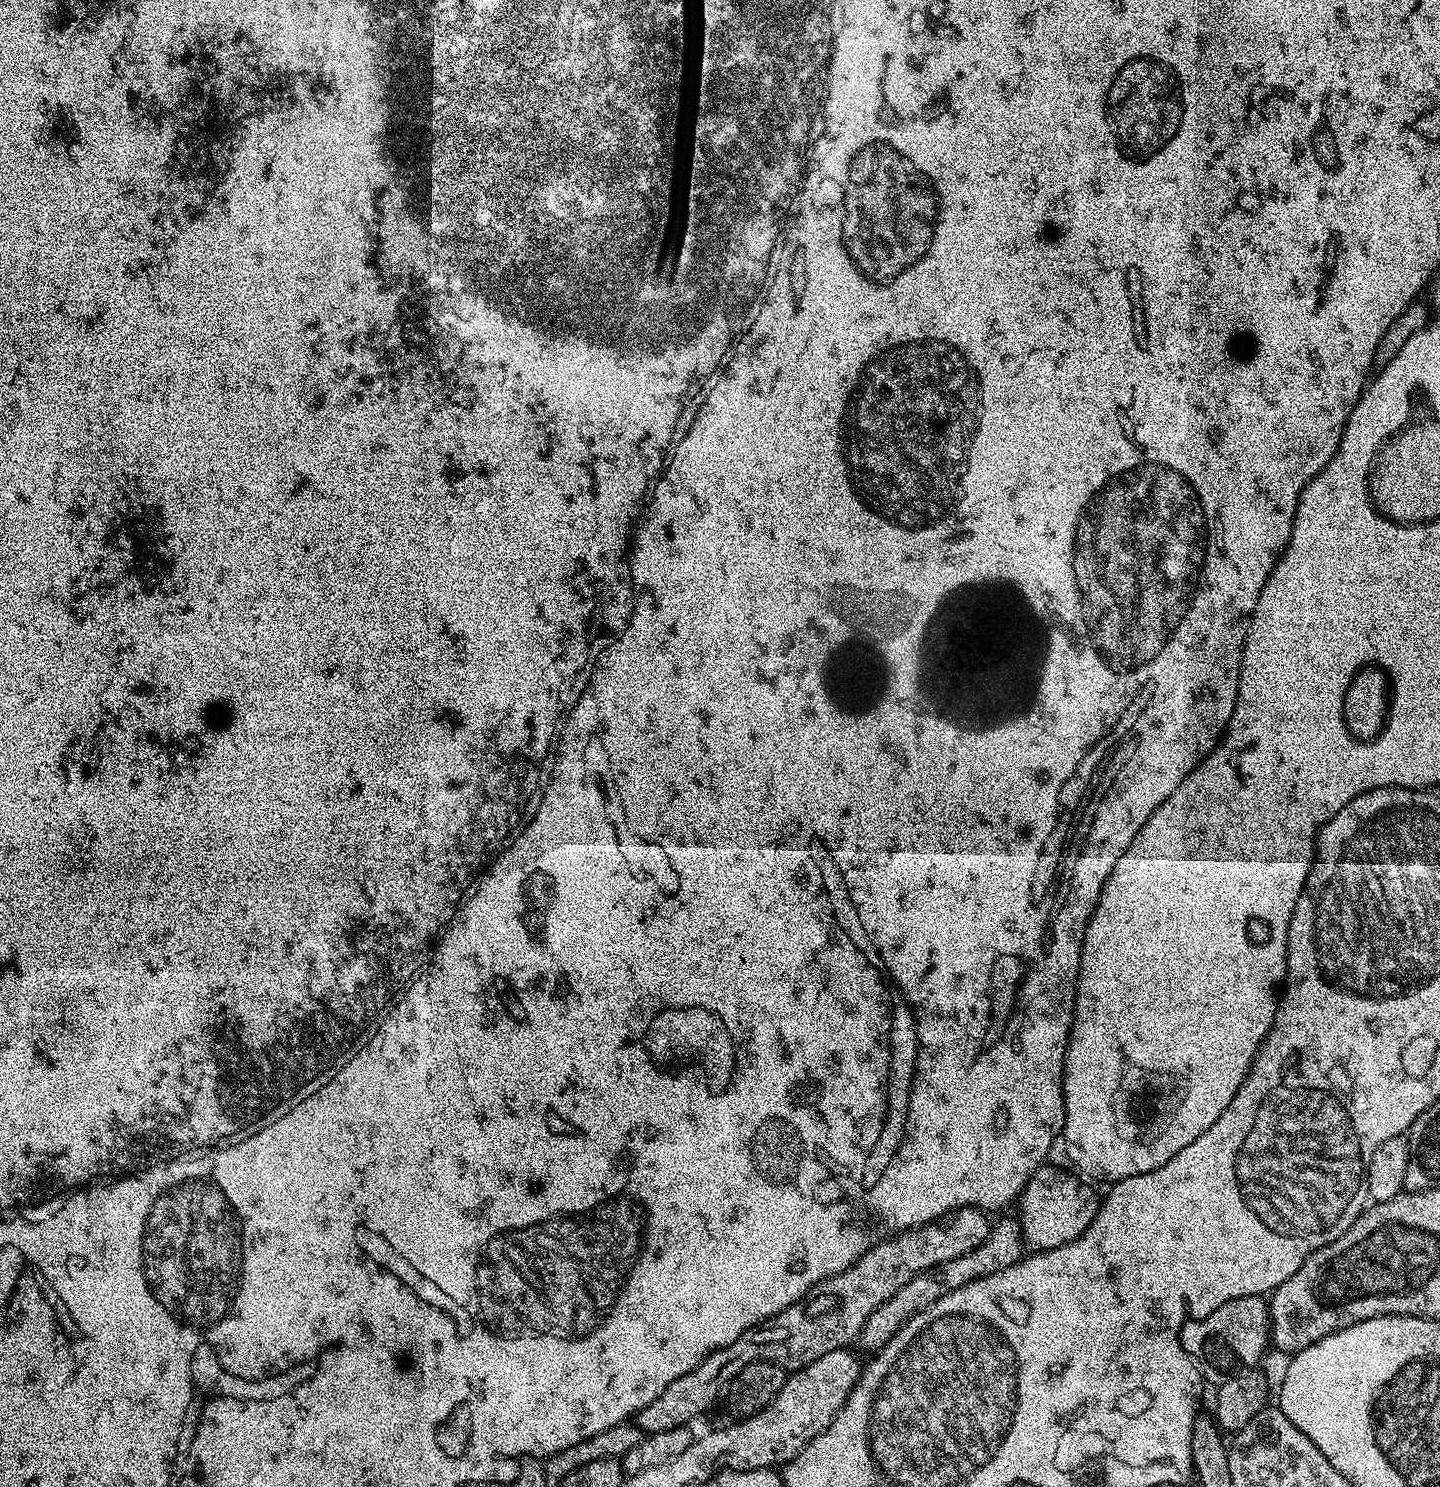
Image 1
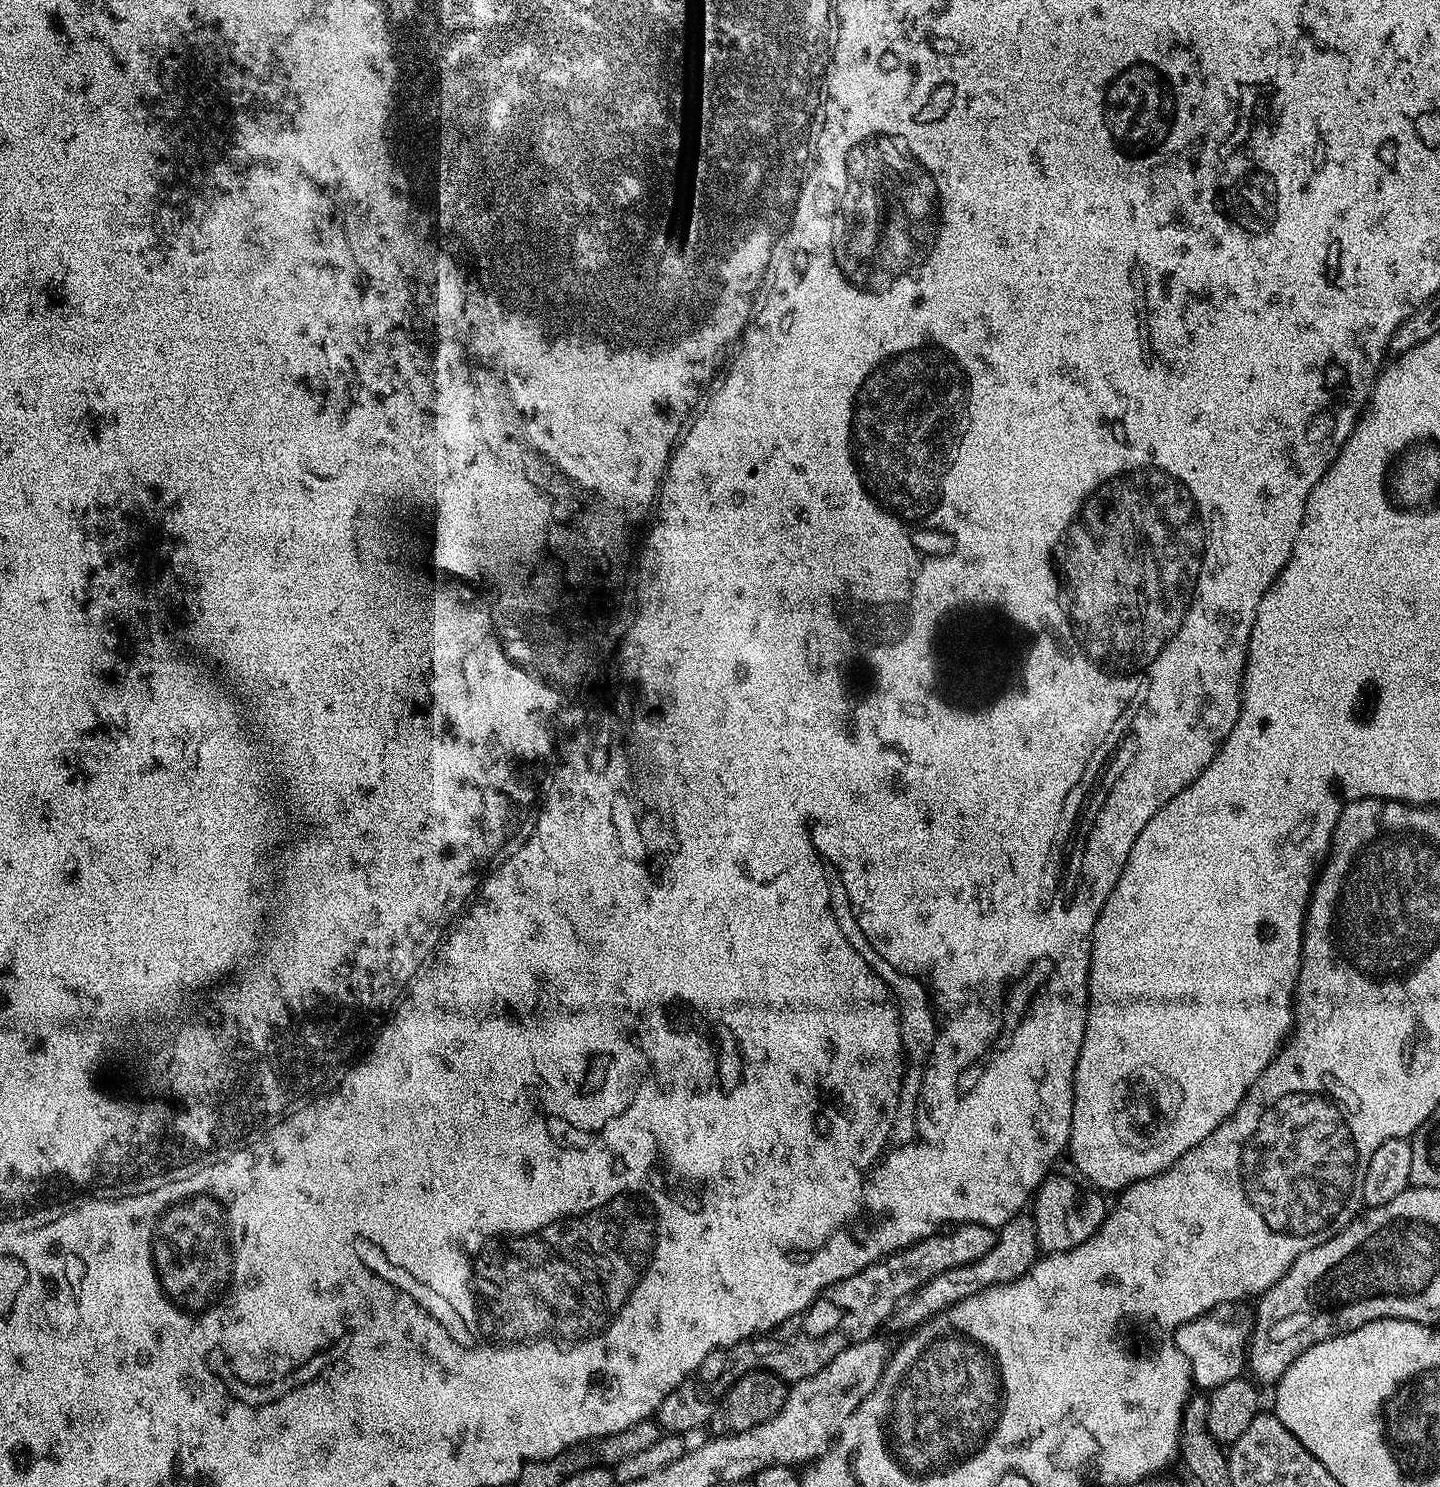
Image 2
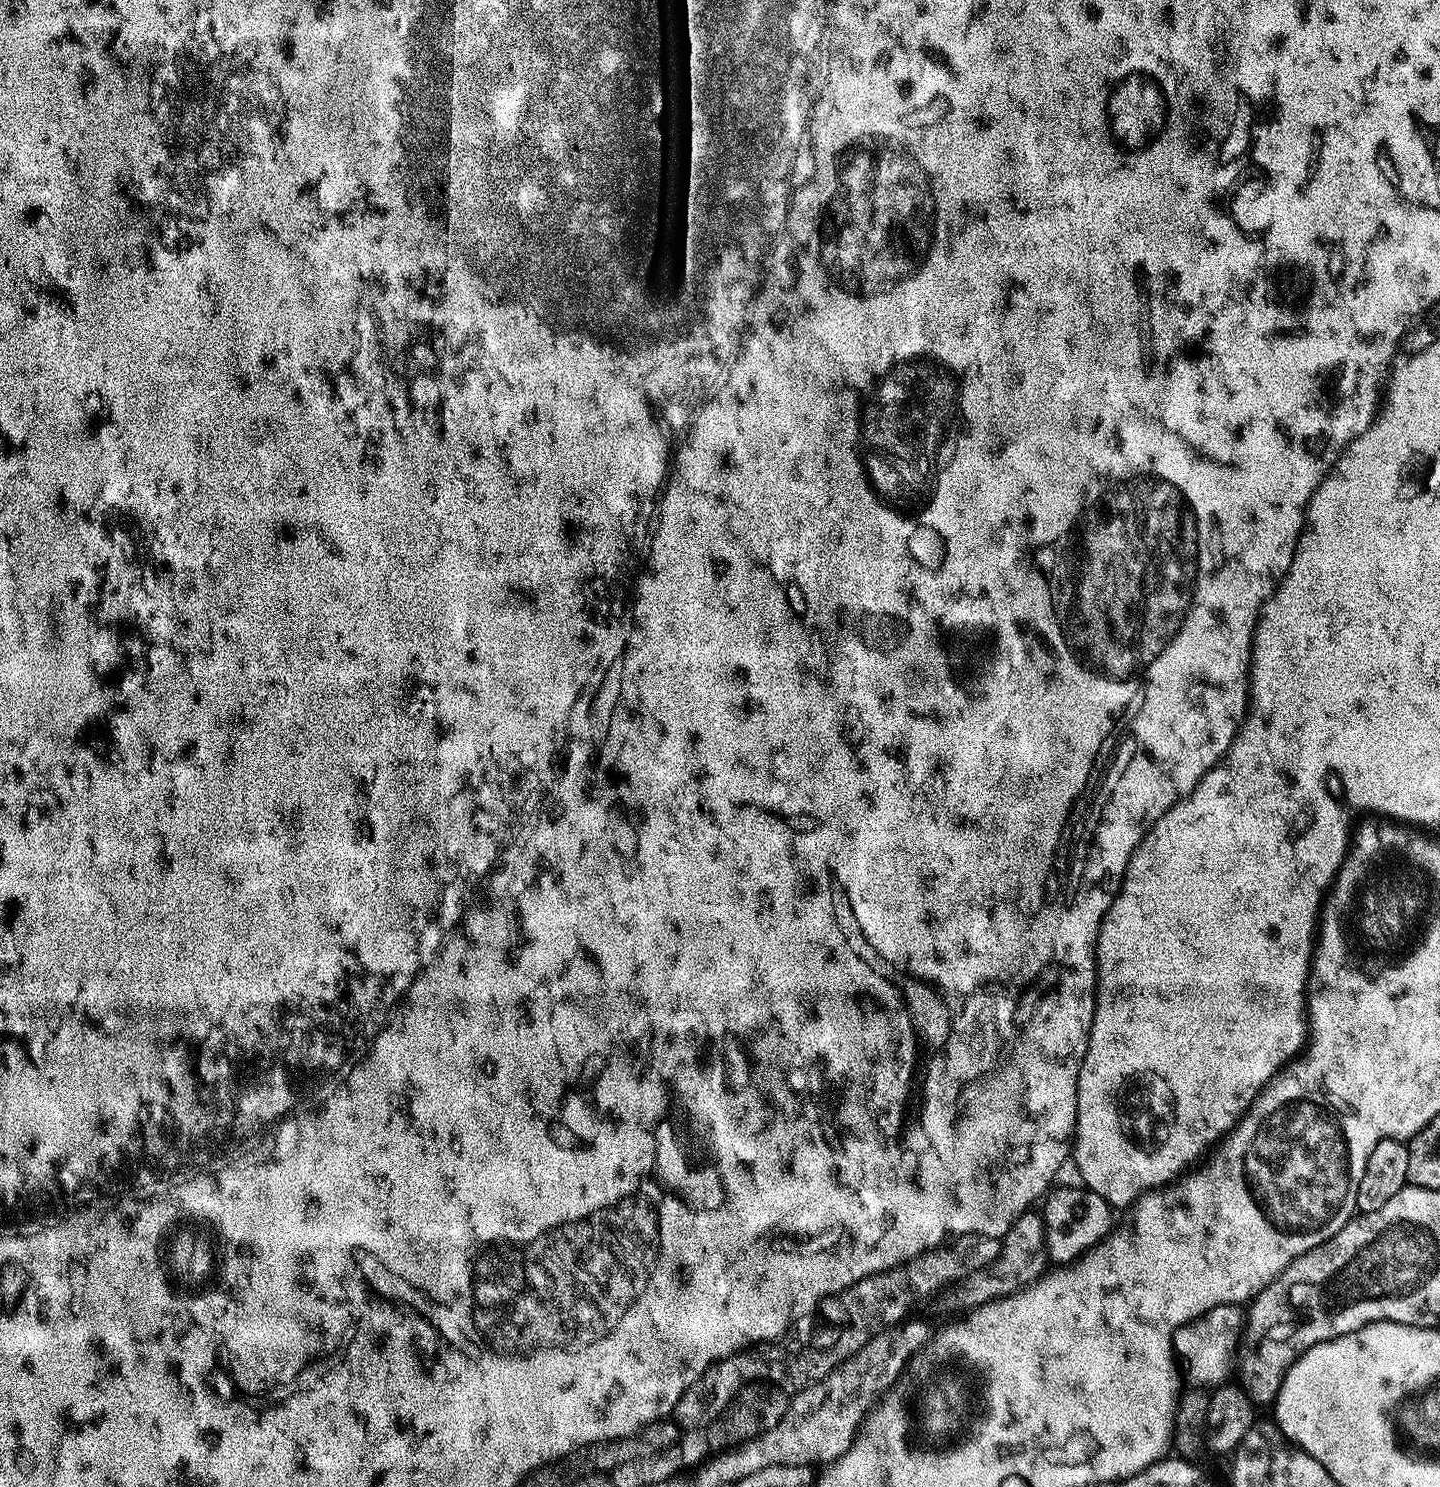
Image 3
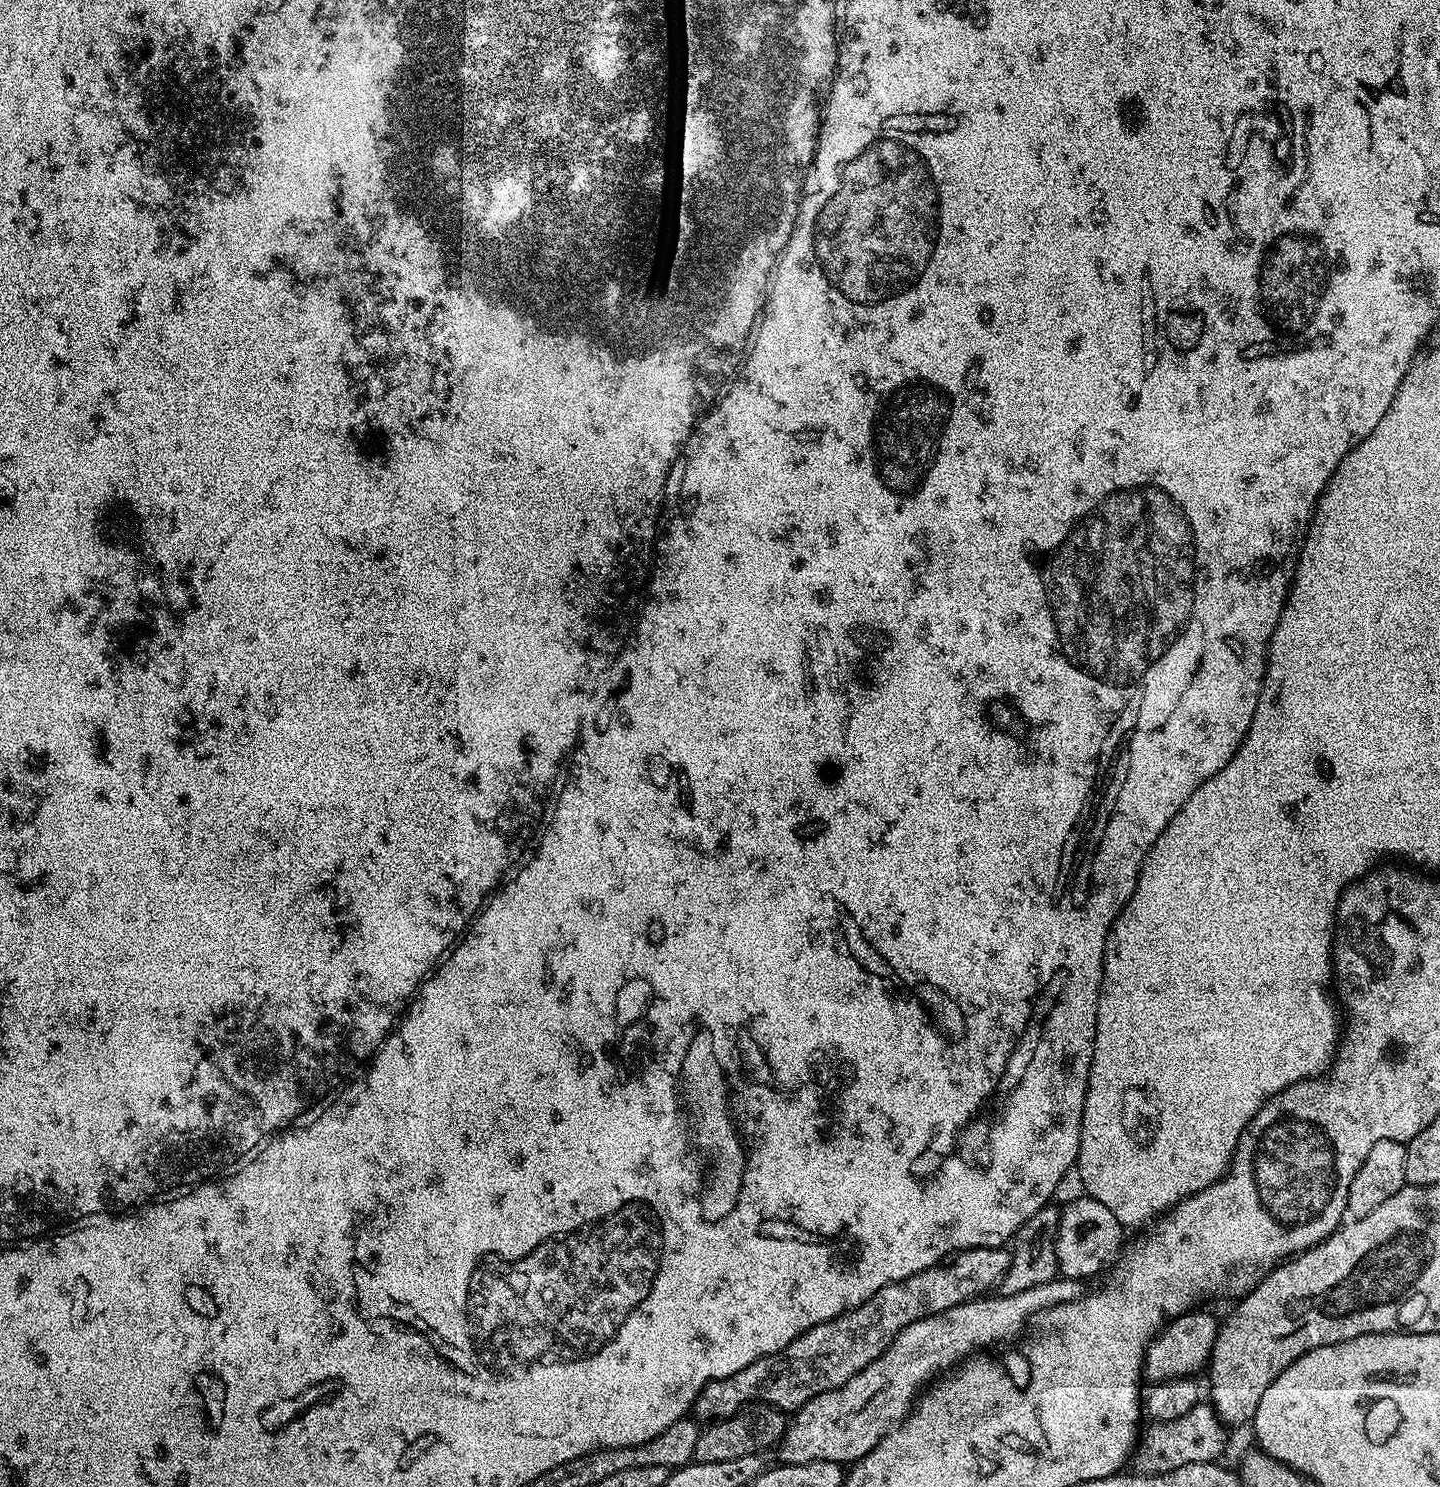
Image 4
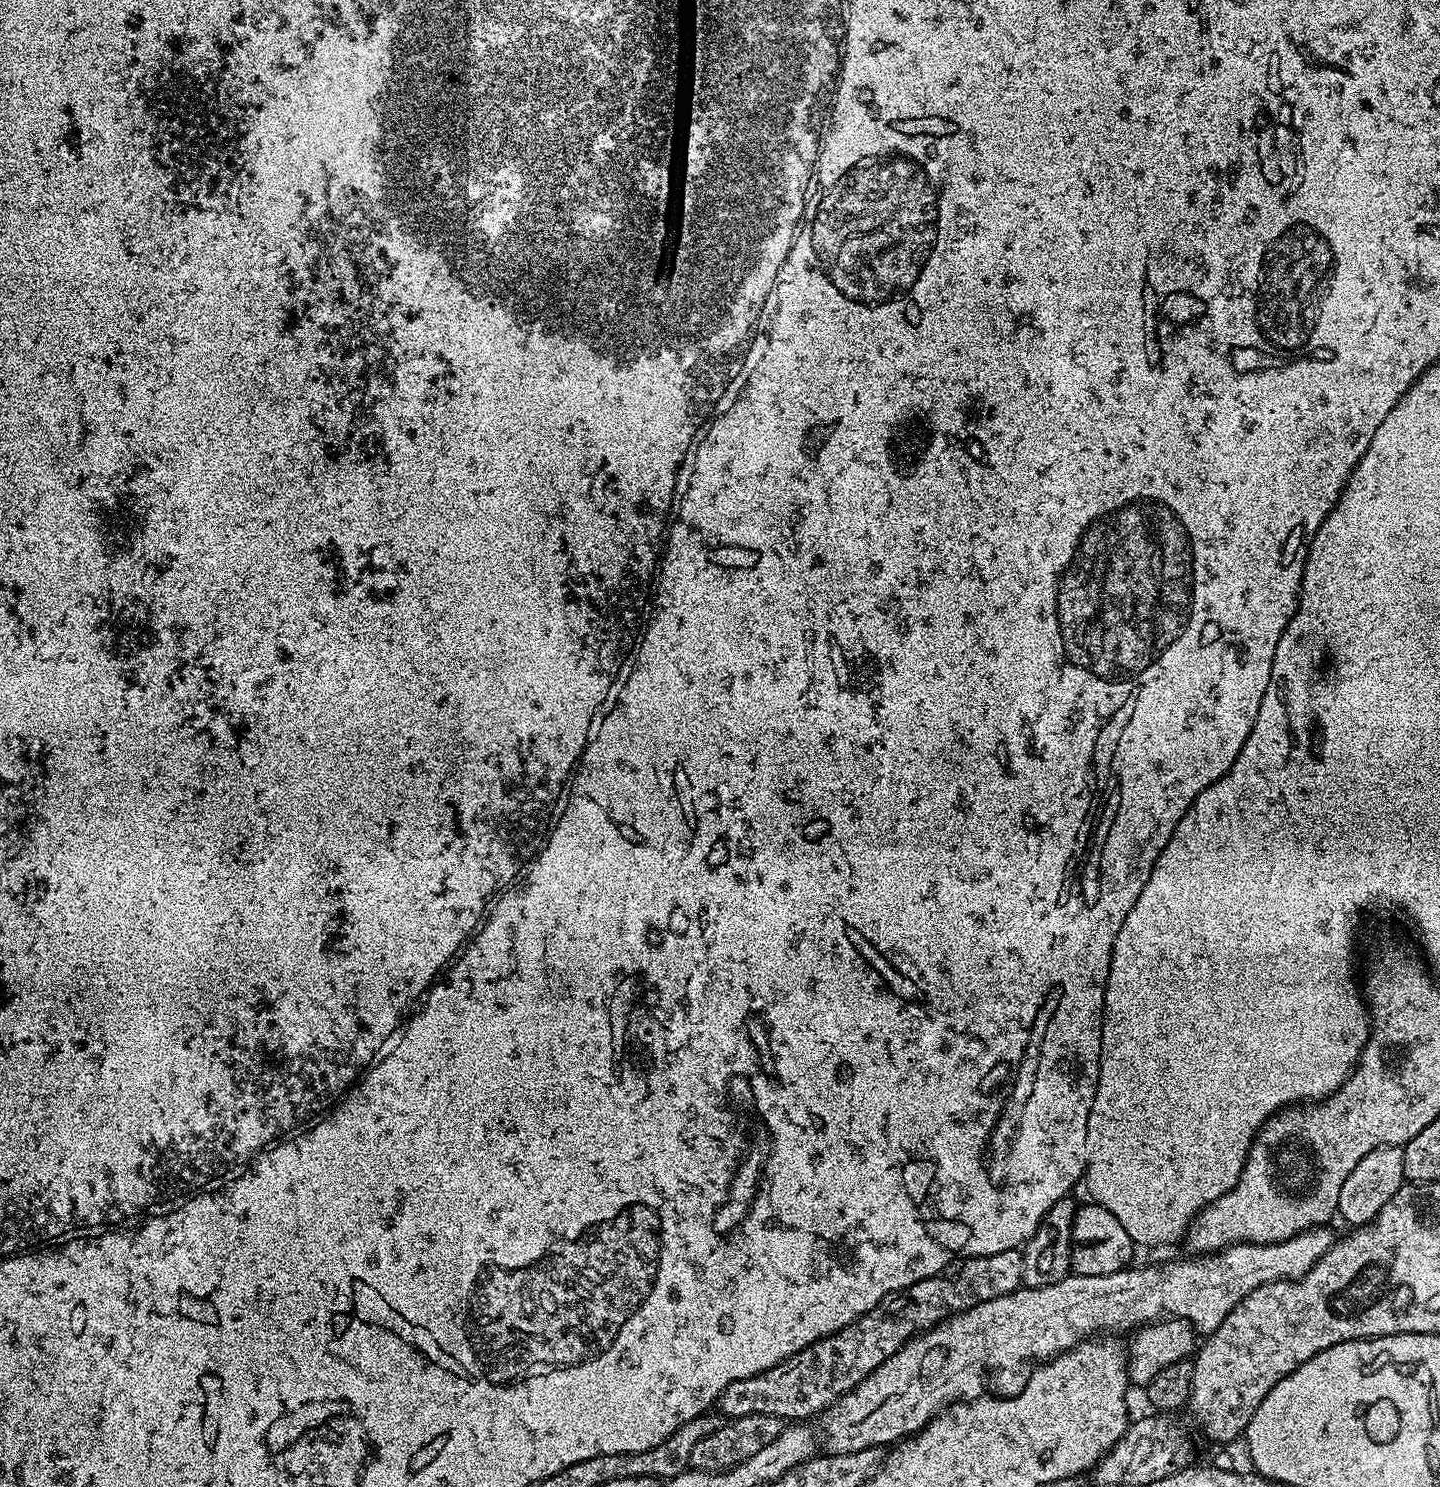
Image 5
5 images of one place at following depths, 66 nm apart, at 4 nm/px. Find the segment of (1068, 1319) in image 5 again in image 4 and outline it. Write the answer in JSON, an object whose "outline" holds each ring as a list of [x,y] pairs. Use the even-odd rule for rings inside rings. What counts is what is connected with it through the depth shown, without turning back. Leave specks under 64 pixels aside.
{"outline":[[[1057,1278],[1042,1286],[1034,1286],[1030,1290],[1022,1290],[1009,1296],[996,1294],[991,1298],[968,1300],[964,1304],[954,1306],[942,1314],[934,1314],[922,1318],[918,1322],[908,1324],[894,1338],[894,1342],[870,1366],[866,1366],[850,1382],[838,1386],[829,1392],[810,1398],[801,1408],[796,1409],[791,1417],[784,1438],[778,1445],[780,1460],[786,1464],[805,1464],[821,1460],[834,1462],[841,1466],[851,1466],[861,1460],[870,1450],[880,1444],[880,1439],[891,1432],[908,1417],[914,1407],[914,1401],[943,1373],[955,1369],[956,1365],[967,1360],[969,1356],[988,1350],[991,1344],[999,1340],[1012,1340],[1028,1324],[1028,1319],[1035,1312],[1047,1313],[1055,1304],[1063,1304],[1066,1300],[1081,1299],[1081,1281]]]}

